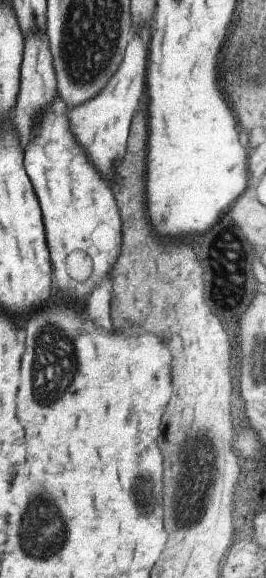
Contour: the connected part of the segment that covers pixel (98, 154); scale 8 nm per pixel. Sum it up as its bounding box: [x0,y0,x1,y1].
[68,32,148,177]

